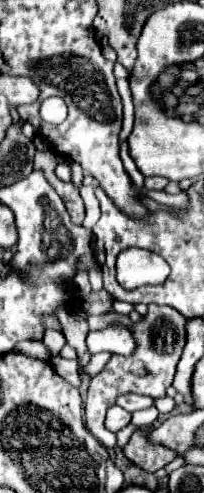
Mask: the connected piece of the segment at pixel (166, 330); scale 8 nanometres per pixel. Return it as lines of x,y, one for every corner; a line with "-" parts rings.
149,305
149,313
143,317
143,321
133,325
133,337
137,341
135,355
133,357
113,355
111,361
103,367
103,371
91,379
85,399
85,425
105,447
117,445
115,433
105,427
105,413
109,407
115,405
119,393
137,393
153,399
165,397
167,387
171,387
173,383
175,367
185,345
185,323
187,319
171,307

